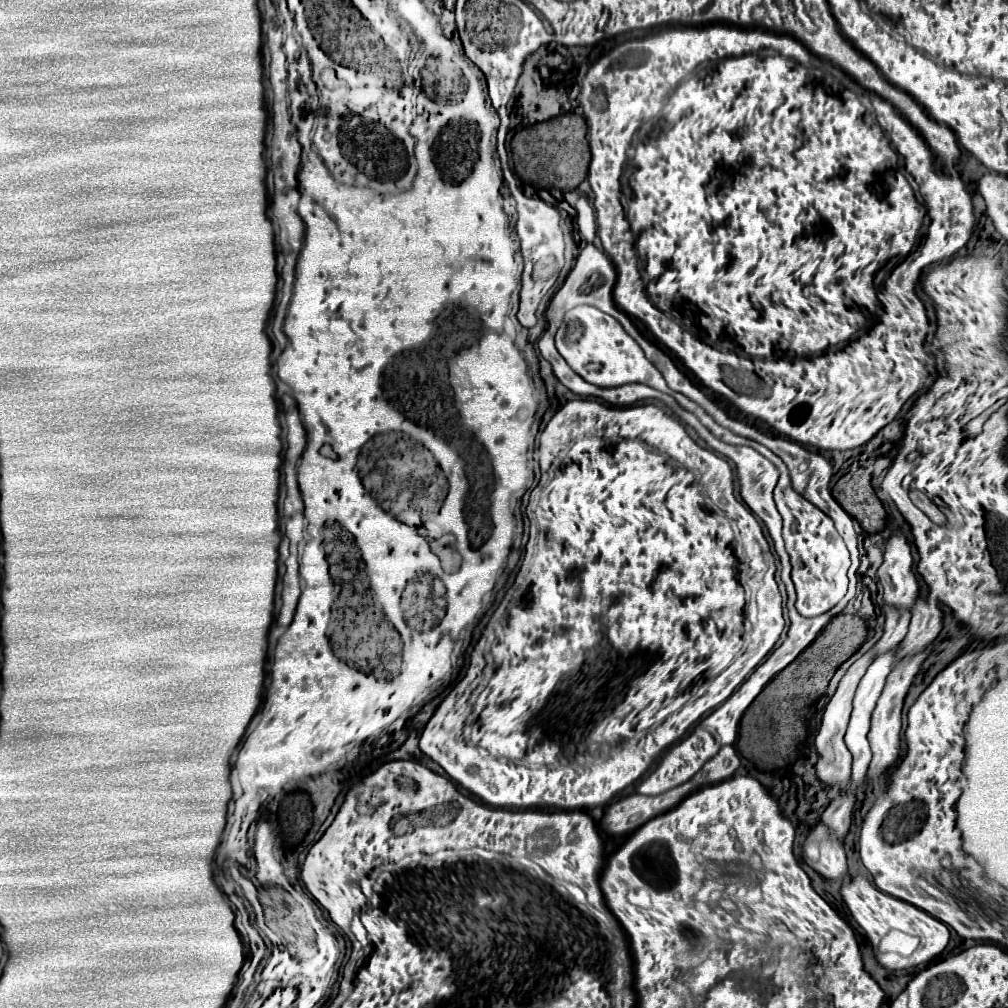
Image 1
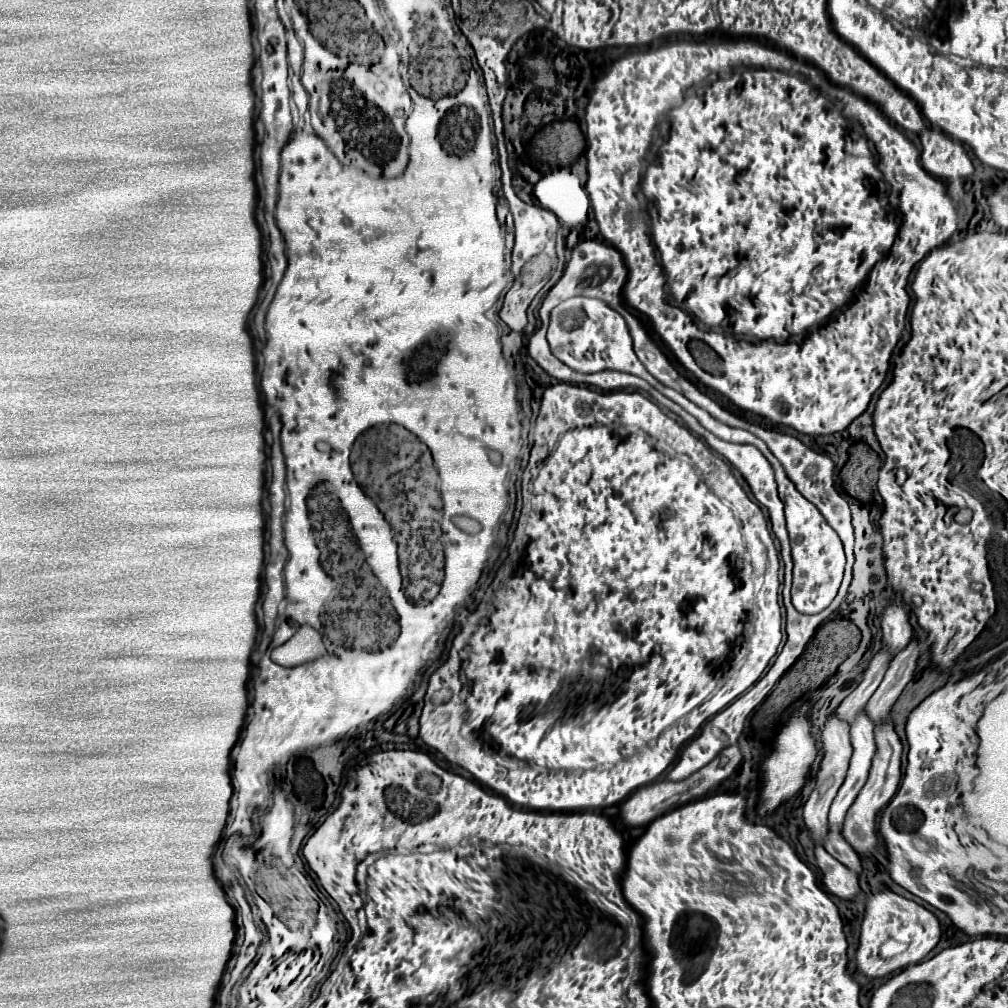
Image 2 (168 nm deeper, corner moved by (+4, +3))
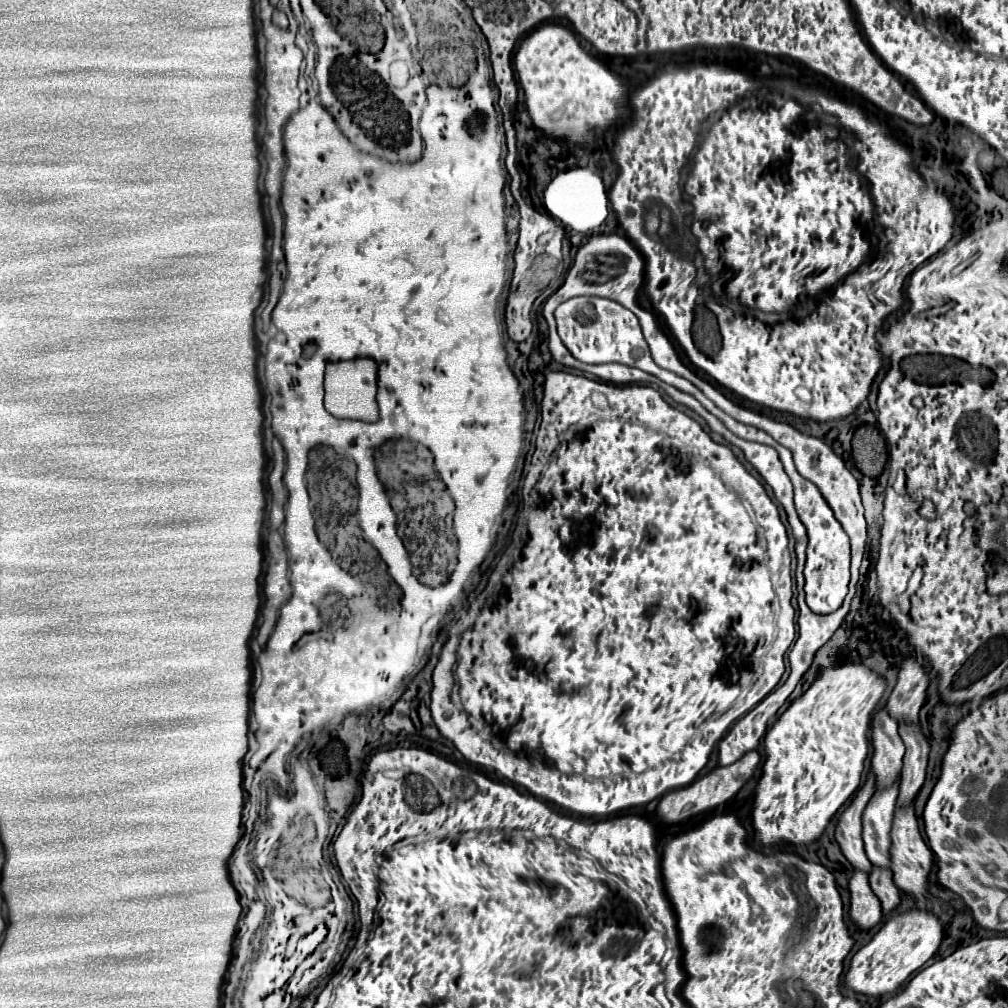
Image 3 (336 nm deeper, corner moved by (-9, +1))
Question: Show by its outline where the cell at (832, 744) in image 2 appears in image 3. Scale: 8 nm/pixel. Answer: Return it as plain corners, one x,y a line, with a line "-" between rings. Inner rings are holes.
867,772
865,782
855,792
853,800
837,814
835,822
835,842
839,844
843,856
859,870
867,872
871,870
871,862
863,854
863,842
859,842
859,814
863,812
863,806
867,804
867,798
871,798
875,790
875,776
873,772

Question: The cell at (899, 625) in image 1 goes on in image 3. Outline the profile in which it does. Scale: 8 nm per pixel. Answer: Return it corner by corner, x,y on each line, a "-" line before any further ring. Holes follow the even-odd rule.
885,708
877,710
871,718
871,768
877,776
877,786
883,786
891,774
901,772
903,742
897,734
897,722
889,716

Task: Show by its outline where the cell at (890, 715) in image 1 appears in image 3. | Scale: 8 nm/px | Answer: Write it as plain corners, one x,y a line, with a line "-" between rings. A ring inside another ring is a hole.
895,806
893,812
893,822
891,822
891,848
889,848
889,856
891,856
891,870
893,870
893,880
895,884
905,890
911,896
923,896
927,892
927,876
933,870
933,854
929,852
929,846
925,844
921,832
919,832
919,824
913,812
913,806

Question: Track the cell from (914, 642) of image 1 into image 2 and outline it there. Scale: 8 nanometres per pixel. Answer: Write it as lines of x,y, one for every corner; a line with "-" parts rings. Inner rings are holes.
912,640
888,666
886,676
874,696
870,698
866,706
868,718
878,726
884,722
890,722
890,712
896,700
900,698
906,684
912,680
916,670
916,660
920,656
920,642

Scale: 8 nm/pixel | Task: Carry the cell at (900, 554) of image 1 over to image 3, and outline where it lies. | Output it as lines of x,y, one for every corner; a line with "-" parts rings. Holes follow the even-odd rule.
905,656
897,674
895,688
887,696
887,710
897,720
917,722
919,708
925,702
929,678
915,656

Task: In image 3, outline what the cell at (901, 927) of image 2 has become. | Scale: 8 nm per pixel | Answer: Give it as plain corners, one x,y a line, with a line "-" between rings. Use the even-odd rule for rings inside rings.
911,908
901,914
893,914
885,920
879,932
871,938
867,946
863,946
851,960
851,968
847,972
847,984
855,992
861,994
893,994
897,992
905,980
919,970
939,948
943,940
943,924
941,920
921,908

